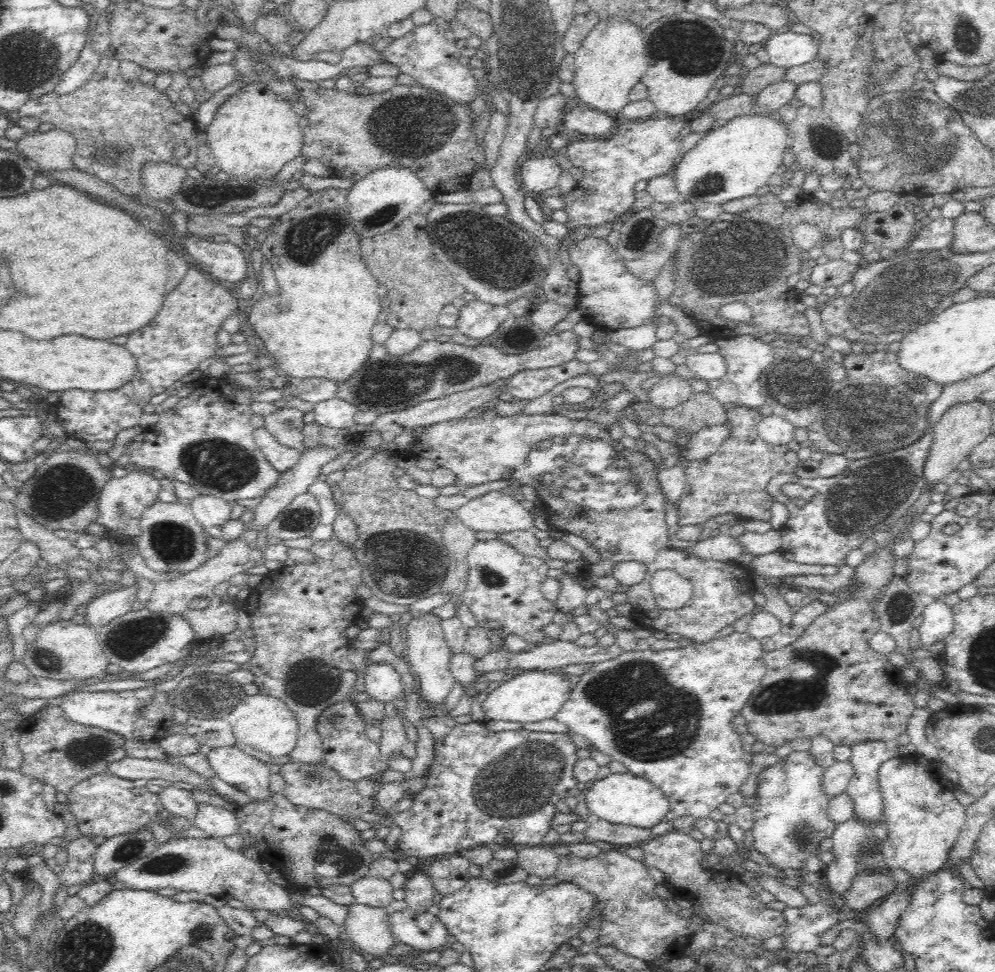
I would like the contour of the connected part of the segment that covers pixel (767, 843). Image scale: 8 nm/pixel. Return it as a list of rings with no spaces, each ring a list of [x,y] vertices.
[[[794,751],[782,764],[760,774],[760,786],[753,804],[754,848],[766,856],[776,870],[804,870],[806,860],[820,852],[818,844],[830,838],[836,825],[828,819],[829,800],[822,793],[824,770],[808,752]]]

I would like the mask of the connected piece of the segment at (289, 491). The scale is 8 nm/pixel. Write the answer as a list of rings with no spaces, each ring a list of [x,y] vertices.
[[[319,445],[313,448],[308,448],[301,453],[300,458],[296,464],[293,464],[290,468],[281,471],[281,475],[277,485],[270,489],[264,497],[261,498],[259,505],[254,508],[254,524],[256,529],[261,529],[267,526],[269,522],[272,522],[280,512],[282,512],[298,495],[304,494],[310,490],[310,486],[314,484],[314,481],[323,476],[322,467],[332,460],[338,458],[338,451],[328,449],[326,446]]]

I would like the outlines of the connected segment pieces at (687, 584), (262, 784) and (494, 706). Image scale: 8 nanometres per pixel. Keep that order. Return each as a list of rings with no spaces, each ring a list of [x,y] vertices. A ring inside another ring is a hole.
[[[659,570],[651,580],[655,602],[665,611],[678,611],[692,600],[692,583],[675,570]]]
[[[220,747],[205,750],[210,767],[217,778],[251,799],[264,800],[271,795],[269,782],[270,767],[242,751],[239,747]]]
[[[534,670],[524,672],[504,682],[500,688],[488,694],[482,702],[484,721],[506,720],[506,722],[542,722],[542,720],[555,719],[562,706],[570,700],[573,692],[573,683],[562,678],[553,671]]]

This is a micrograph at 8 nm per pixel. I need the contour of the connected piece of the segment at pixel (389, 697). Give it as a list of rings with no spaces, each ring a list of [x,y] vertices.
[[[372,664],[364,670],[366,694],[371,701],[378,703],[394,703],[406,701],[405,686],[401,677],[390,664]]]

